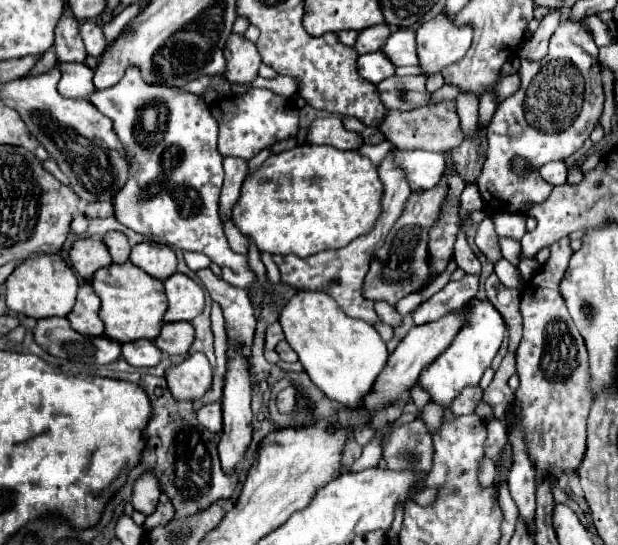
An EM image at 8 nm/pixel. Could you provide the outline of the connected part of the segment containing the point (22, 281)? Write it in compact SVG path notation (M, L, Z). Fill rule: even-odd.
M34 254L22 260L16 270L6 280L6 304L12 312L32 316L32 318L50 318L66 316L76 302L78 278L74 270L58 254Z

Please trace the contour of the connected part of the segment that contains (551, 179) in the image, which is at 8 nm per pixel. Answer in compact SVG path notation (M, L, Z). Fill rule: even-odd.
M548 162L540 168L540 174L542 178L552 184L552 186L558 186L558 184L564 184L566 182L566 174L568 174L568 168L564 162Z

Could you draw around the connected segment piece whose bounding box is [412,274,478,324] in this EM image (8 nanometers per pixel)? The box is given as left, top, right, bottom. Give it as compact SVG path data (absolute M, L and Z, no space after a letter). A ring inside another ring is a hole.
M466 274L460 282L448 282L438 294L428 298L412 314L416 324L428 324L440 320L446 314L460 310L478 292L478 276Z

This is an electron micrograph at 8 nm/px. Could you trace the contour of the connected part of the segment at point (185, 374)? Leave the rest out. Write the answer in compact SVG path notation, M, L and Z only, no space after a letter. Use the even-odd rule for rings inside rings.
M192 354L166 372L168 388L176 400L200 400L212 386L212 366L204 354Z

